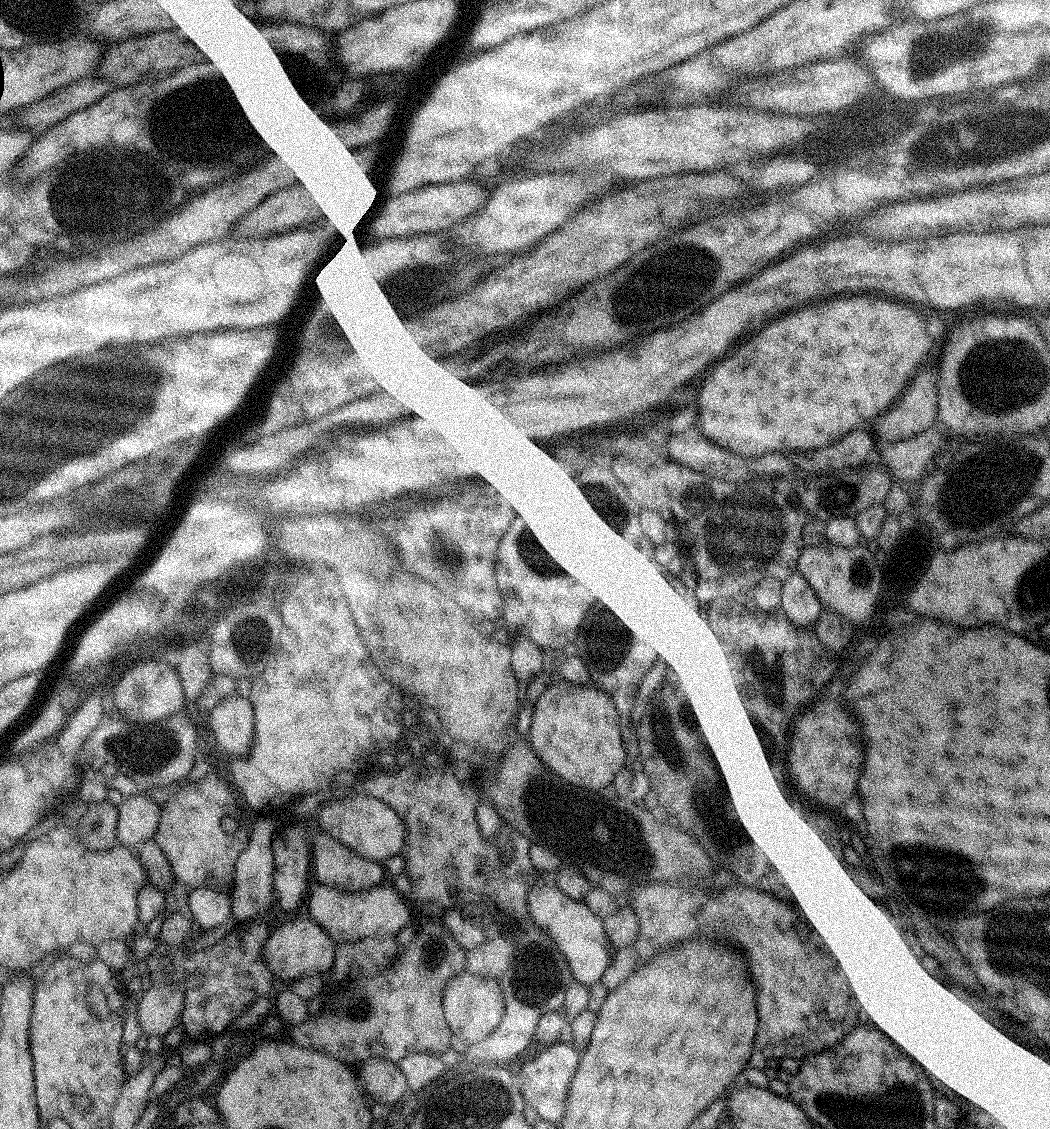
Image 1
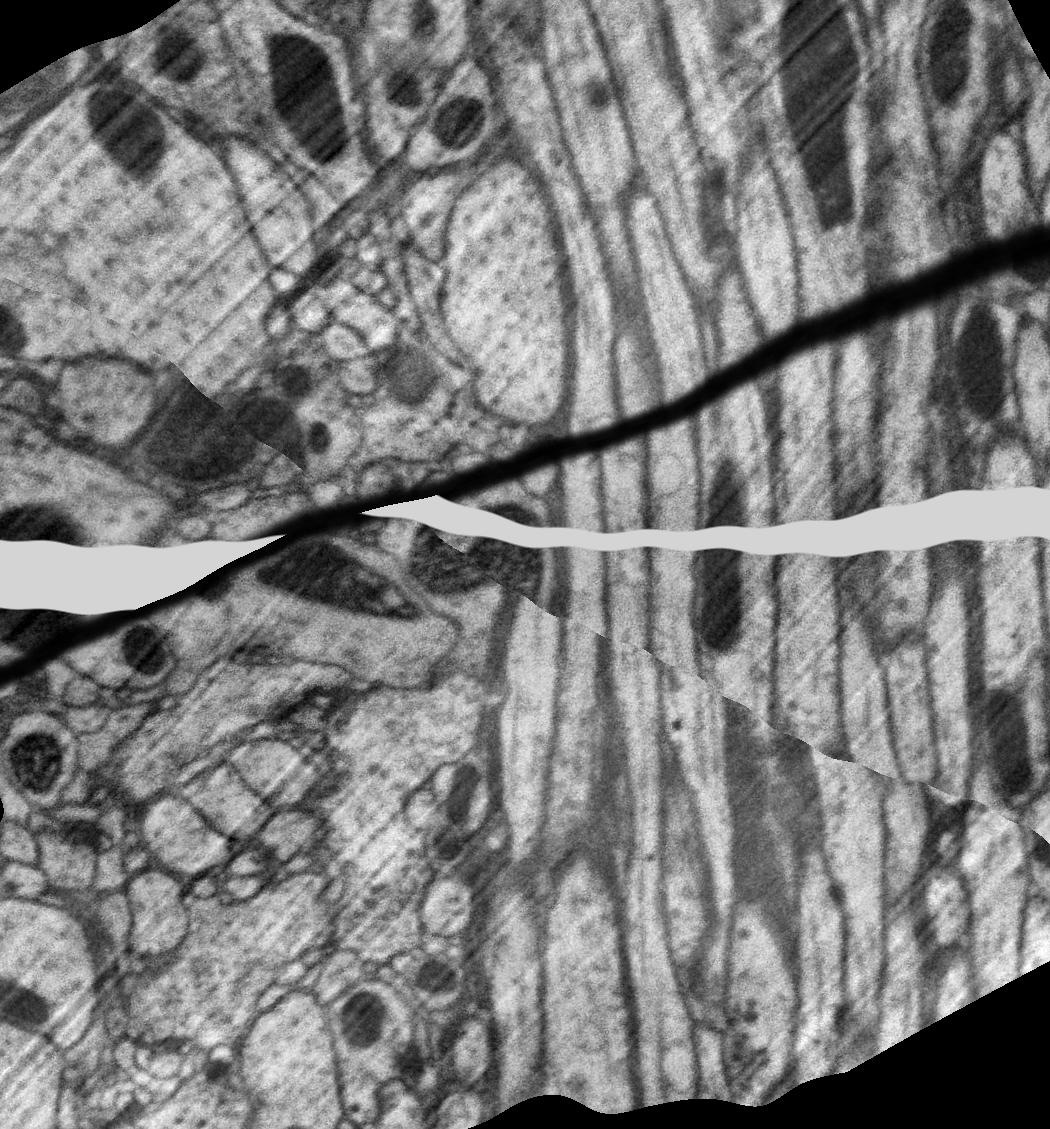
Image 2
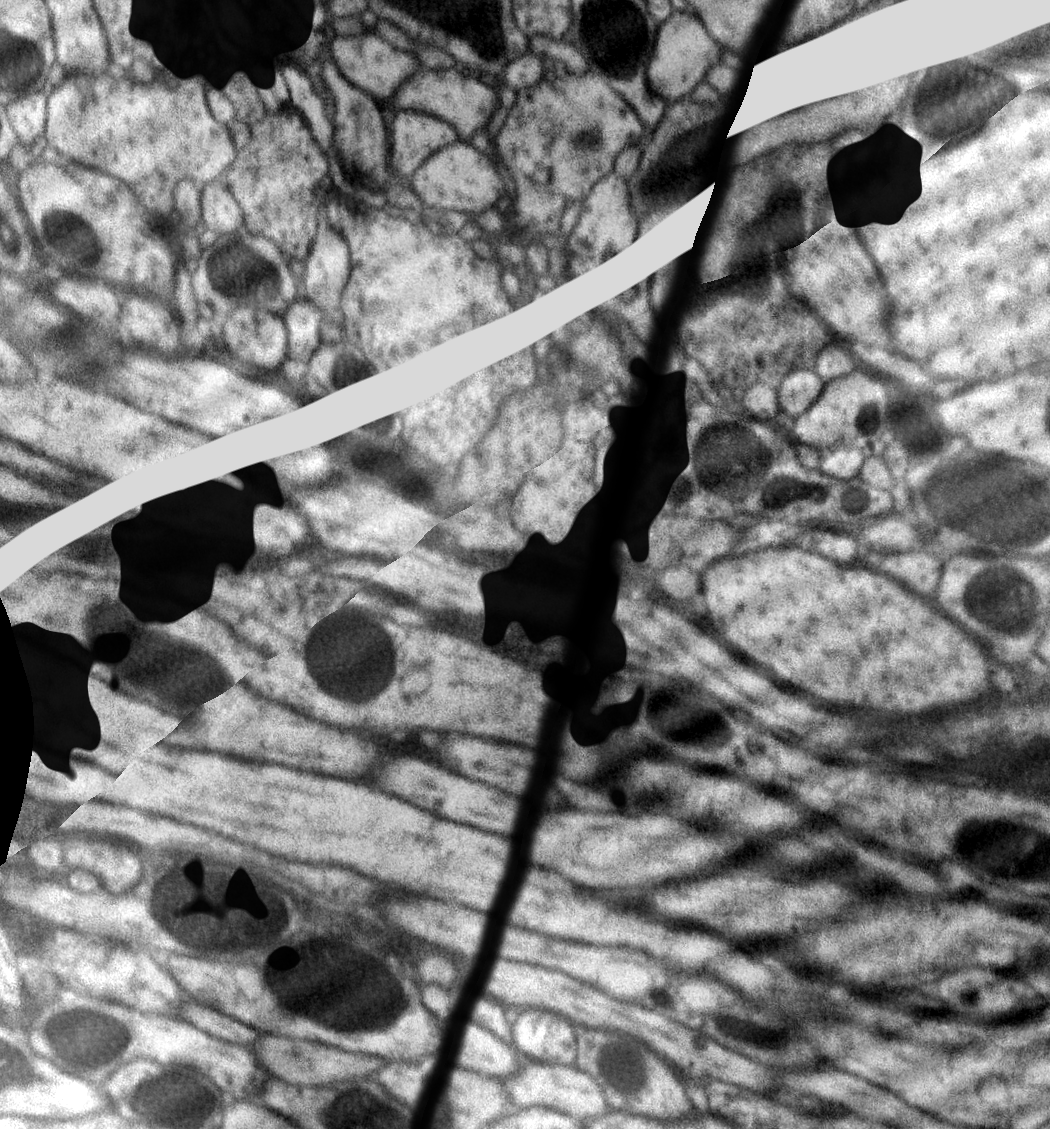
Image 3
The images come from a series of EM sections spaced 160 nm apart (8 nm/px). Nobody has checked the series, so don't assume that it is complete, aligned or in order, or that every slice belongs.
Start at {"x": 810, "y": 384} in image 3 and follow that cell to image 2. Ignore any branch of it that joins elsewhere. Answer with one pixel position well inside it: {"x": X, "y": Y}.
{"x": 340, "y": 342}

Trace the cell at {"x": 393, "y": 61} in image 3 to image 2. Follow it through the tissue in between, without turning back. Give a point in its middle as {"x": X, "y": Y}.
{"x": 159, "y": 924}

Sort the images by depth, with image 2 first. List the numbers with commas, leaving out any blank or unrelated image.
2, 1, 3

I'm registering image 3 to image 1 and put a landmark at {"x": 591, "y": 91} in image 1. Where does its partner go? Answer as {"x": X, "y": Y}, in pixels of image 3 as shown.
{"x": 640, "y": 902}

